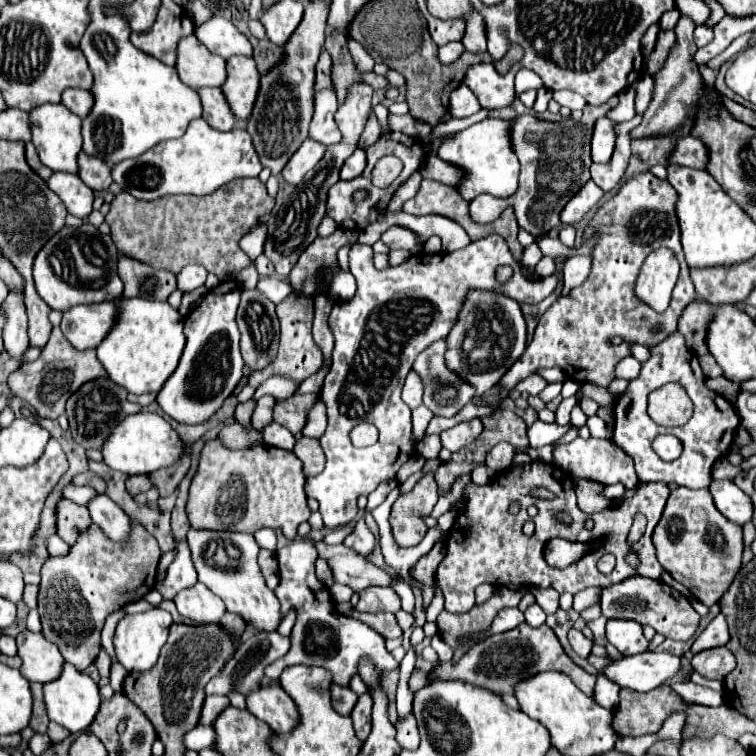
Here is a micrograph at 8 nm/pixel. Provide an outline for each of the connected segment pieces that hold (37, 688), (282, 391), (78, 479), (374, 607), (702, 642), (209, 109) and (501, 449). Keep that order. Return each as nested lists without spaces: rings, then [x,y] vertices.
[[[32,684],[32,696],[34,696],[34,712],[32,712],[32,722],[30,728],[38,734],[46,734],[48,730],[48,716],[46,716],[46,706],[44,706],[44,696],[42,696],[42,684]]]
[[[272,376],[268,378],[266,382],[262,382],[254,394],[254,398],[260,398],[260,396],[266,396],[266,394],[274,394],[276,398],[290,398],[294,392],[296,392],[298,384],[284,378],[284,376]]]
[[[94,472],[78,474],[78,476],[74,476],[72,482],[74,482],[74,484],[88,484],[88,486],[94,486],[100,494],[104,494],[104,490],[106,490],[106,482],[104,482],[100,476],[96,476]]]
[[[370,586],[362,590],[360,602],[356,604],[358,612],[398,612],[400,610],[400,598],[398,594],[388,586]]]
[[[718,614],[704,630],[698,634],[698,638],[692,644],[692,652],[700,652],[704,648],[716,648],[716,646],[726,646],[730,634],[728,634],[728,624],[724,614]]]
[[[200,88],[198,94],[202,98],[204,120],[216,130],[222,130],[222,132],[232,130],[234,124],[236,124],[236,116],[230,110],[222,90],[220,88]]]
[[[500,442],[488,452],[486,466],[498,474],[498,472],[504,472],[506,468],[510,468],[512,458],[514,458],[514,446],[508,442]]]

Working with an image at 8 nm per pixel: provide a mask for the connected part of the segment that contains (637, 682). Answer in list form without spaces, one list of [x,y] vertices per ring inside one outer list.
[[[646,652],[610,662],[604,668],[604,676],[612,682],[618,682],[622,688],[648,692],[674,678],[680,670],[682,662],[678,656],[668,652]]]

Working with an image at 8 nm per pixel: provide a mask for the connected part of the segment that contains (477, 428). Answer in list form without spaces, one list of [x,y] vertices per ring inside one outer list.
[[[474,418],[474,420],[468,420],[468,422],[460,422],[456,424],[454,428],[448,428],[440,434],[440,440],[442,440],[442,446],[448,448],[450,452],[458,452],[460,448],[472,444],[480,432],[482,432],[482,420],[480,418]]]

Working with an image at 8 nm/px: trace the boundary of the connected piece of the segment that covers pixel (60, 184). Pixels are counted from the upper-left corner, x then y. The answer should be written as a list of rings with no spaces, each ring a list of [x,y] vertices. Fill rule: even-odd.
[[[54,172],[52,178],[48,180],[48,186],[60,196],[68,214],[72,214],[76,218],[88,218],[90,216],[94,192],[80,180],[80,176]]]

